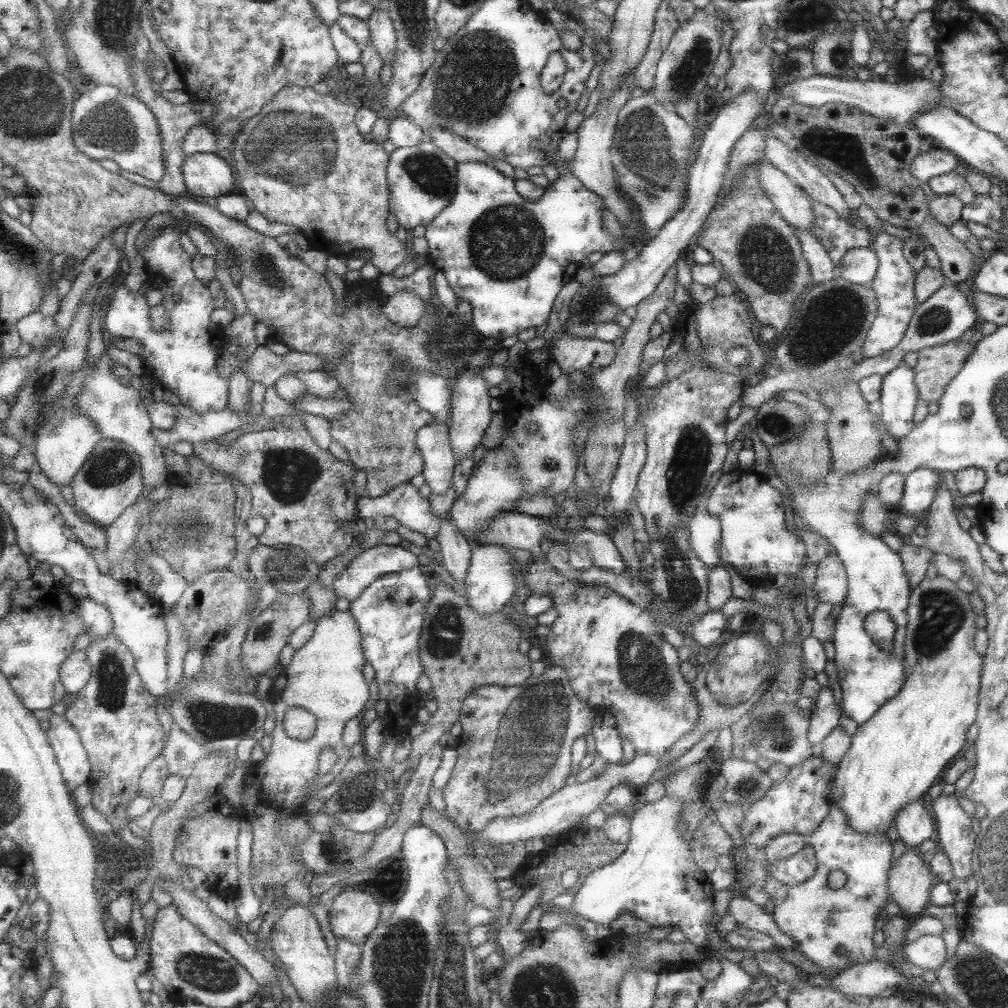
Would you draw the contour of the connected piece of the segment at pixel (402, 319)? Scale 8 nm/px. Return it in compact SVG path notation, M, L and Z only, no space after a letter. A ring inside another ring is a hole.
M403 291L391 298L382 306L385 316L397 326L415 328L424 317L430 304L417 294Z

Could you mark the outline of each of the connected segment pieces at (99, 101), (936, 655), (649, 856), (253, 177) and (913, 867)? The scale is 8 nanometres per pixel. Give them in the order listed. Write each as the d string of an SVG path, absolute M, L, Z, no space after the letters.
M99 84L85 91L76 99L73 109L72 123L74 126L75 146L89 158L113 160L120 168L137 173L155 183L159 183L166 173L166 162L163 154L163 139L160 133L158 118L154 112L137 95L125 94L116 86Z
M939 576L933 579L924 577L921 582L910 590L908 596L908 605L906 608L906 631L904 638L904 659L903 659L903 670L904 680L903 687L899 688L899 693L895 694L885 704L881 705L880 708L863 724L857 726L855 734L850 737L850 746L847 748L847 752L843 754L839 763L836 764L834 779L832 780L830 790L830 803L839 807L840 812L845 816L845 821L849 825L849 829L853 829L853 833L857 835L885 835L885 831L889 828L889 825L893 825L893 816L900 808L903 808L906 804L917 801L917 798L922 796L929 786L933 785L933 782L939 776L939 773L949 762L953 762L956 754L959 754L961 750L964 750L964 737L967 730L974 725L974 719L977 712L977 694L979 694L979 677L982 658L975 652L973 646L973 633L975 632L974 616L975 614L971 611L969 601L967 601L968 593L963 592L957 585L956 582L945 580Z
M663 795L659 800L649 803L641 803L631 812L629 818L629 841L627 848L607 864L592 870L580 883L580 887L574 893L571 907L567 910L575 916L581 916L587 922L595 922L600 925L602 932L606 930L608 924L621 914L629 914L632 918L639 918L650 926L649 928L659 928L659 926L673 926L674 930L681 932L684 940L695 946L701 946L706 942L707 931L712 919L712 896L714 893L705 894L705 884L707 878L703 872L695 866L690 855L689 844L686 844L682 834L677 830L677 824L682 820L677 820L683 810L680 802L672 796Z
M285 85L262 109L261 112L241 124L233 143L233 160L235 160L236 181L239 183L241 194L251 203L251 207L263 214L271 222L287 224L300 229L309 242L310 248L324 251L328 255L348 255L355 250L367 250L372 252L372 264L381 275L391 275L391 272L407 260L407 246L397 236L389 232L387 220L389 220L390 184L388 182L388 166L390 165L390 153L383 150L381 145L367 144L363 141L363 135L355 125L357 106L351 101L340 102L336 96L328 93L318 94L311 86Z
M905 847L901 857L890 864L887 871L888 898L899 907L900 912L907 916L922 915L928 904L929 891L936 881L935 876L928 869L927 862L923 861L920 855L916 848Z

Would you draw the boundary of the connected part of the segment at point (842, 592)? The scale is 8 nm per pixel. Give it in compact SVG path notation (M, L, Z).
M828 554L817 563L813 593L817 602L842 604L847 594L846 574L836 555Z

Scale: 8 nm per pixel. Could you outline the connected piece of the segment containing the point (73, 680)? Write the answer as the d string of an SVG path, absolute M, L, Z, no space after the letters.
M85 649L71 653L63 663L61 679L69 694L81 693L81 690L91 681L92 676L93 667Z

